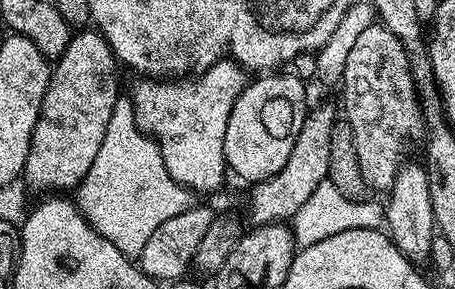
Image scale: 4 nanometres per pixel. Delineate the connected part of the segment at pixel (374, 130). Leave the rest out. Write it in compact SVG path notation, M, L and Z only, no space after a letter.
M372 25L357 37L353 49L349 53L349 61L345 61L345 73L341 84L343 90L343 111L345 121L353 129L353 141L357 145L357 161L361 161L361 177L365 177L368 188L372 192L390 191L404 162L403 146L414 131L422 132L425 127L423 112L419 106L419 96L415 90L415 82L411 69L407 65L407 54L397 37L389 33L382 25Z

